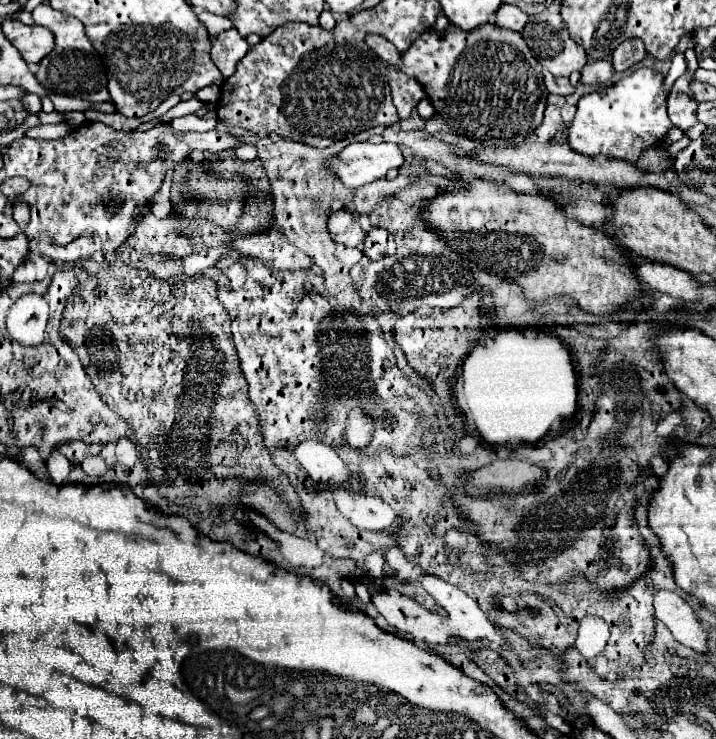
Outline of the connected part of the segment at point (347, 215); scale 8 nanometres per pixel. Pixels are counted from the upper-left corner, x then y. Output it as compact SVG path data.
M340 210L340 212L330 214L328 230L330 230L332 240L336 244L344 244L344 246L358 246L366 236L362 226L358 224L358 216L348 210Z

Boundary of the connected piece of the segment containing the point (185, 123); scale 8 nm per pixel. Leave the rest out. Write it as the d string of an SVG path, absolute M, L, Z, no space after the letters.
M206 112L204 116L198 114L188 114L182 118L176 118L170 122L174 132L206 132L206 130L214 130L216 128L216 112Z

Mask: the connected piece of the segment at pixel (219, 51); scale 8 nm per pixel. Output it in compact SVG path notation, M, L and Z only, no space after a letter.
M234 28L220 32L212 44L212 62L218 66L218 70L228 78L234 74L236 64L244 54L248 52L248 42L244 36L240 36Z

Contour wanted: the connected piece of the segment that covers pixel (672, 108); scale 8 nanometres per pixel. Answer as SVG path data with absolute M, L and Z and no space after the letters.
M692 48L684 52L684 58L688 64L686 72L674 82L670 98L668 98L668 116L680 130L686 130L698 122L696 118L698 102L694 100L692 90L690 90L690 82L694 78L694 72L698 70L698 60Z

